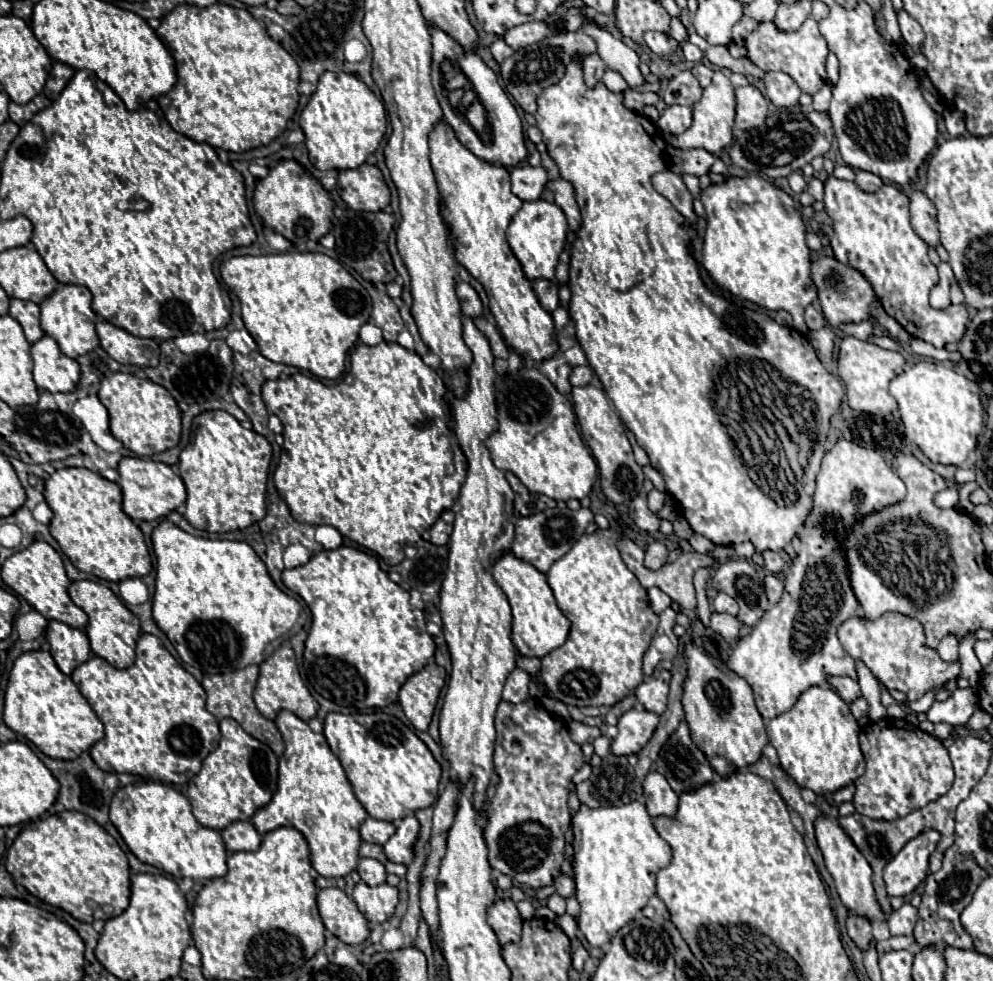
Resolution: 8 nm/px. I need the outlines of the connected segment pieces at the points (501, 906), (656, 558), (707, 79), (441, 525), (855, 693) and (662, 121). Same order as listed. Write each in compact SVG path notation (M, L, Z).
M507 898L507 900L493 902L493 906L487 910L487 920L489 926L495 930L499 944L517 942L521 938L523 918L513 900Z
M651 542L649 548L645 550L645 568L649 570L659 570L667 560L667 548L659 542Z
M695 64L695 66L691 68L691 72L693 72L693 76L699 80L699 86L701 86L701 88L705 88L705 86L709 86L711 83L713 70L711 70L711 68L707 68L705 64Z
M439 518L439 520L431 526L429 534L431 534L431 542L433 542L435 546L445 546L445 544L449 542L449 536L451 536L451 526L445 524L445 522Z
M831 678L829 680L831 686L835 686L839 690L839 696L845 700L845 702L853 702L857 698L861 698L861 690L859 690L859 684L851 678Z
M669 106L656 123L663 135L681 134L691 126L691 108L689 106Z

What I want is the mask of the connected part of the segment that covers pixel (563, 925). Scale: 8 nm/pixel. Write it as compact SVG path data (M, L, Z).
M563 914L563 916L557 916L555 918L555 924L571 938L571 942L575 942L579 938L579 930L577 930L577 924L575 920L569 916L569 914Z

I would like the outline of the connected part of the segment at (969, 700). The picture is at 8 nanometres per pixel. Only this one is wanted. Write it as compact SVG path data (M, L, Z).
M955 688L951 698L945 702L935 702L927 712L933 724L947 722L951 726L963 726L977 708L977 694L973 688Z

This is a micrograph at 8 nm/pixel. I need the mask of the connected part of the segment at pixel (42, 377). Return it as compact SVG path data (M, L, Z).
M49 336L31 344L33 358L33 380L37 388L47 392L71 392L79 384L79 364L77 360L61 354L57 342Z

